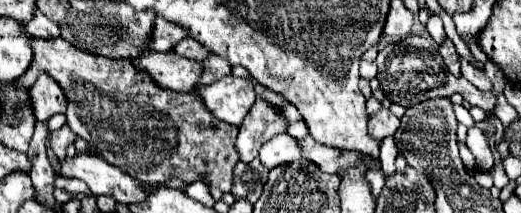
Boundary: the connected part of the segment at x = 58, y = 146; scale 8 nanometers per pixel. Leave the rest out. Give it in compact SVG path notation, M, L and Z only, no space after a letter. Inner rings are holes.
M63 125L61 129L51 133L51 149L61 161L65 159L65 147L69 143L73 143L73 141L75 141L75 135L73 135L73 131L67 125Z

